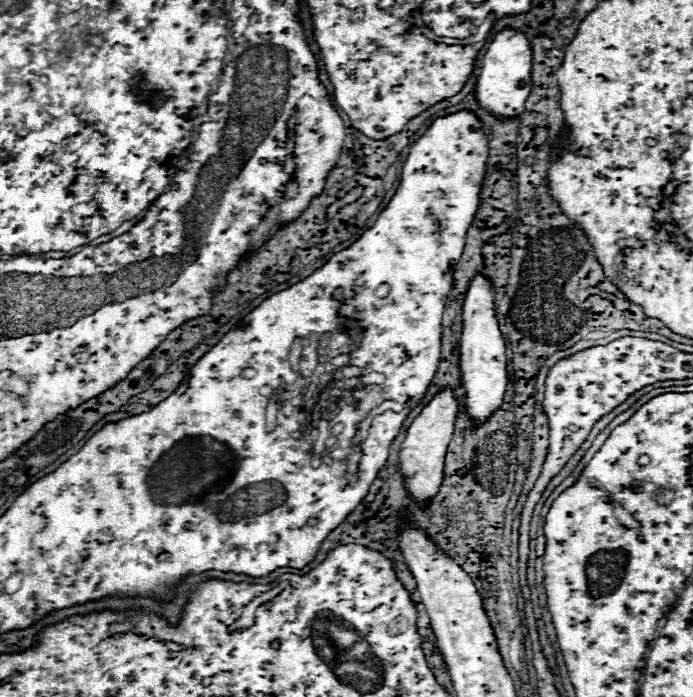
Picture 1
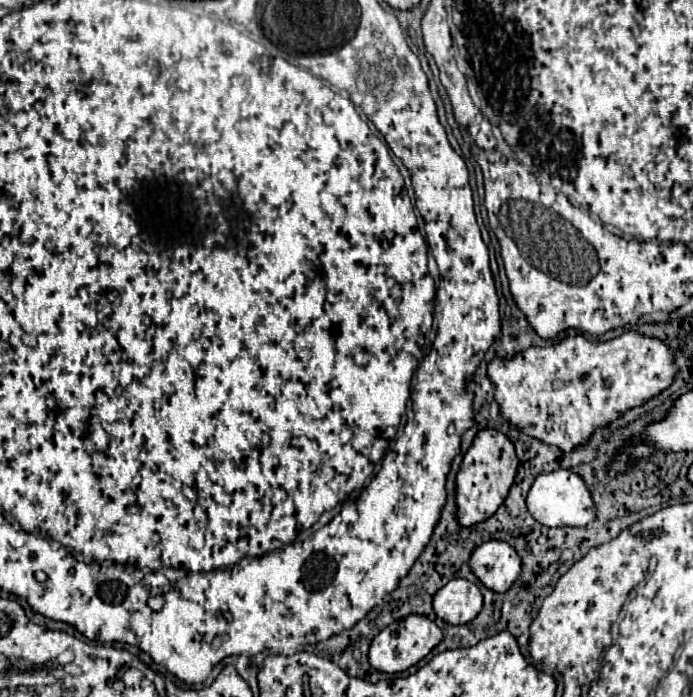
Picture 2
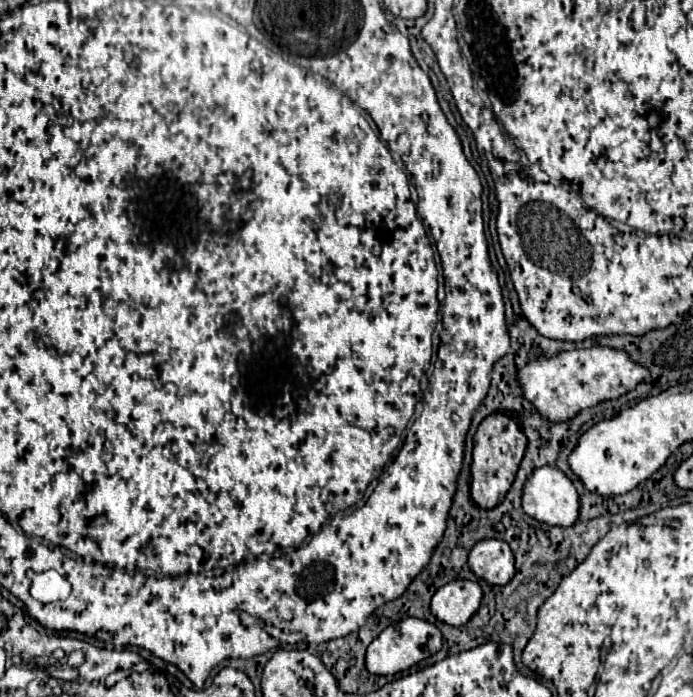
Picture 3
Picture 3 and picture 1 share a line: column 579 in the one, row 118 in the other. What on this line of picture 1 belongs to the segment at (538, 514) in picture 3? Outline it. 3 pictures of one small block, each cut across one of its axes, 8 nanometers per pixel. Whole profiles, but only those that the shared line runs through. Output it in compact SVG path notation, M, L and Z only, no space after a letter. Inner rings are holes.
M510 28L496 34L488 52L484 54L482 70L474 88L480 108L488 110L494 118L500 118L500 120L518 118L524 112L524 102L532 90L530 72L532 72L532 48L526 36Z

